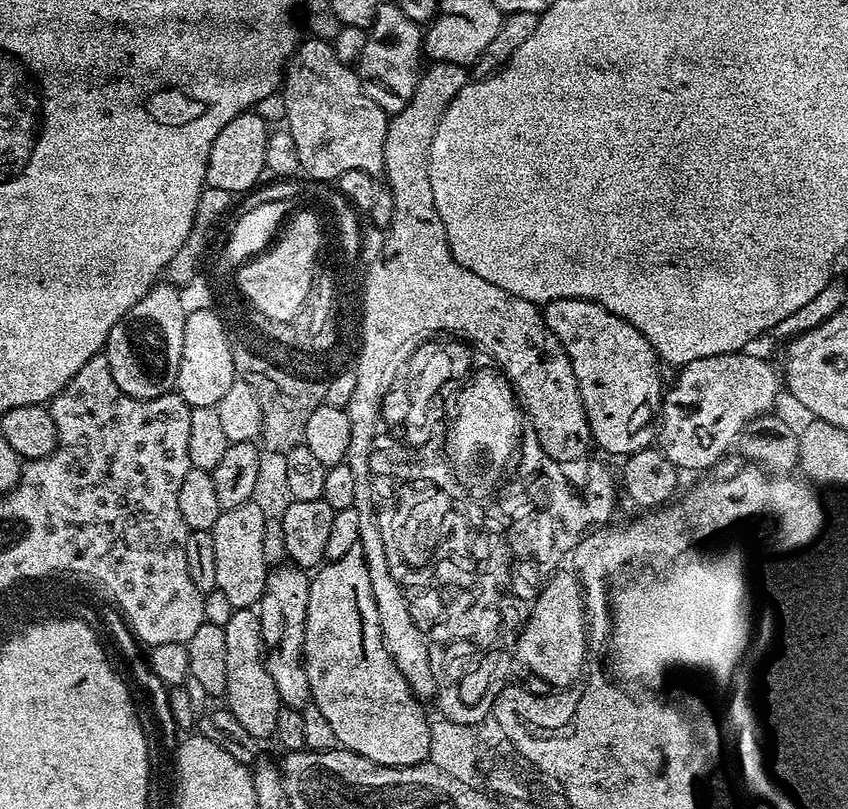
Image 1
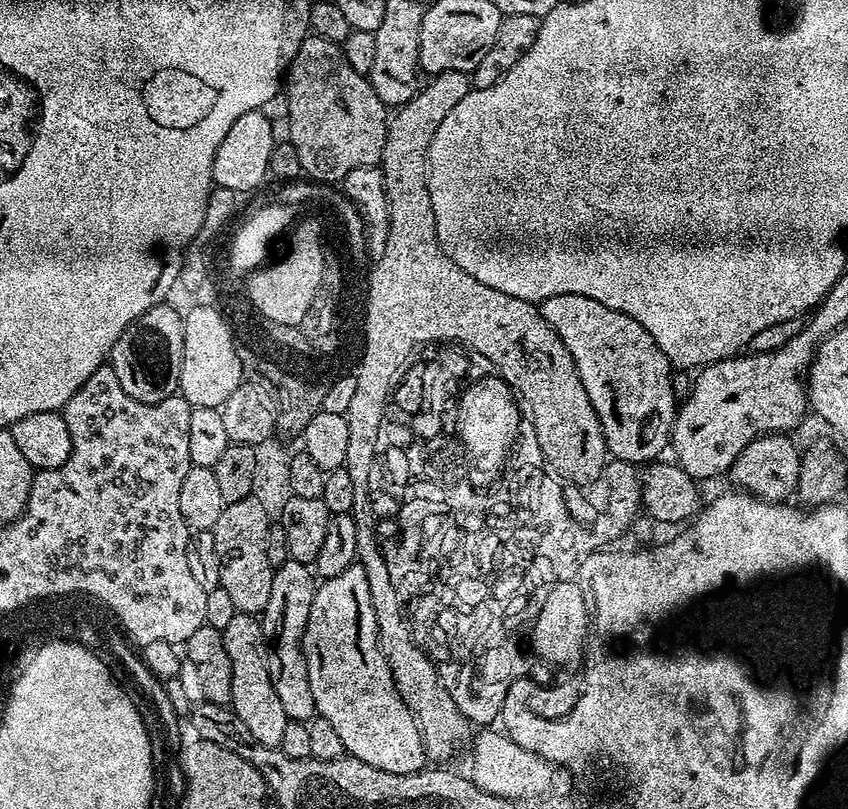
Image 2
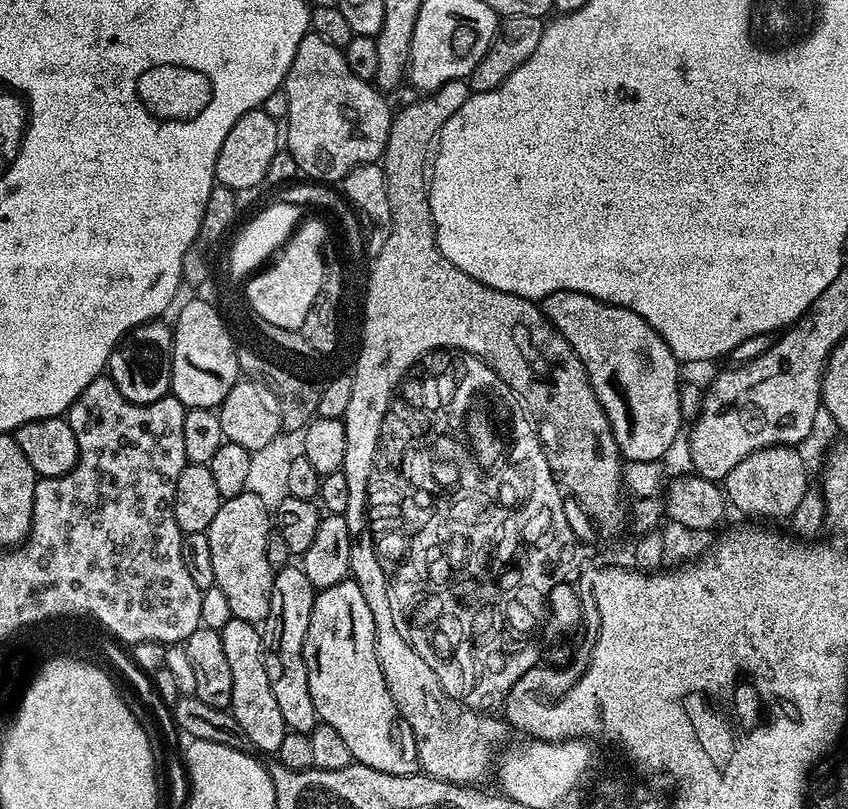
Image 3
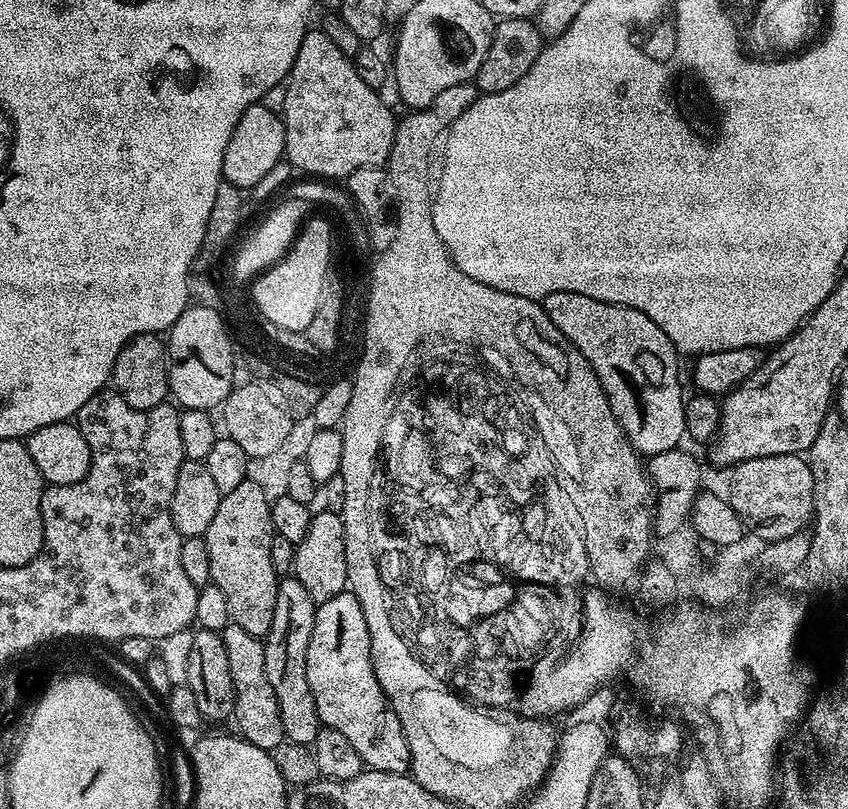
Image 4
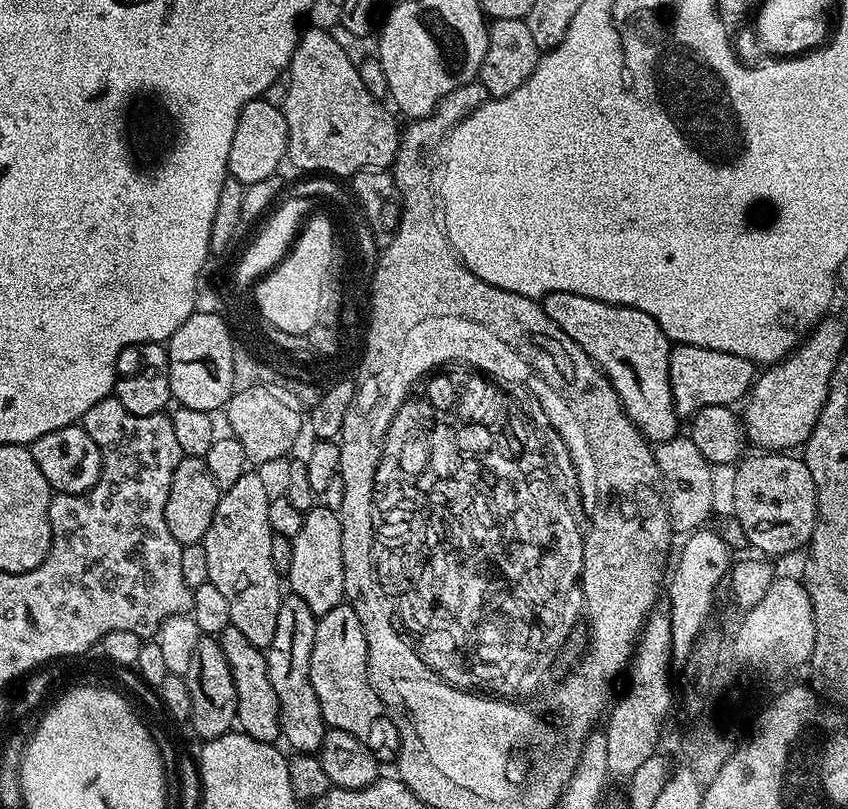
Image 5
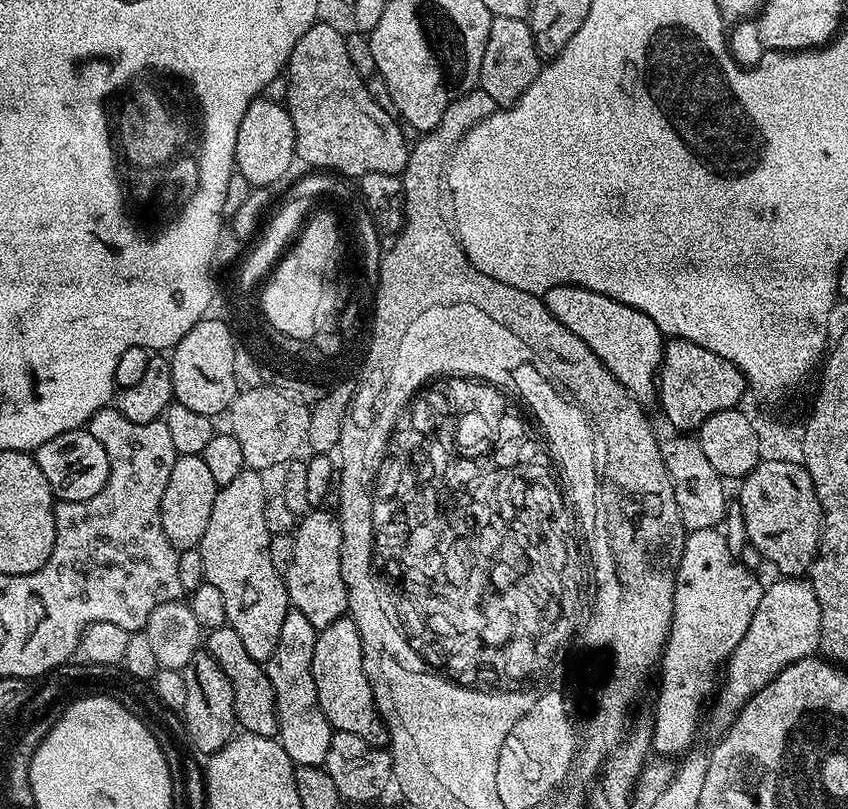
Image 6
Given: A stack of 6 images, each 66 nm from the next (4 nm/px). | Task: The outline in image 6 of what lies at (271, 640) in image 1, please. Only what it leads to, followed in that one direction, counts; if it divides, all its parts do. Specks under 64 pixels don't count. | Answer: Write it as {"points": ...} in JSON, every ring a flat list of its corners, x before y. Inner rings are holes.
{"points":[[289,610,282,622,278,646,274,646,274,654,266,662,270,686,274,686,279,742,292,763,302,767,323,765,334,731,326,714,322,714,322,706,318,702,318,686,314,686,312,663,317,631,314,626,310,626,306,614]]}

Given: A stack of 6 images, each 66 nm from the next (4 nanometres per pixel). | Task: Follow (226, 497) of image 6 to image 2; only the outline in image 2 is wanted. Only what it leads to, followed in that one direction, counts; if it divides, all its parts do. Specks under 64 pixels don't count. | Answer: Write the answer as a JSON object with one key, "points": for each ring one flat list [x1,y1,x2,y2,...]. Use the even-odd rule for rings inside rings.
{"points":[[247,496,242,502,225,504,218,522,211,532,214,534,214,554,218,554,218,578,220,588,230,594,238,612,263,613,266,602,270,602,270,582,274,566,266,558,270,518,258,502,258,498]]}

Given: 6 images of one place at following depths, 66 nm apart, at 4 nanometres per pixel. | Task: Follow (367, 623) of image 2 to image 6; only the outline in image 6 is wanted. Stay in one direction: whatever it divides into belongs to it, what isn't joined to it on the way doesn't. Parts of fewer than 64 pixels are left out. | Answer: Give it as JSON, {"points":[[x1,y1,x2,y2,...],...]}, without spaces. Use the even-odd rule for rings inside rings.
{"points":[[340,616,334,622,330,622,330,626,317,631,312,669,314,686,318,686,318,702,322,706,322,714,326,714,333,729,337,732,358,734,358,738,366,738,366,742,377,746,383,745,386,740,386,729,376,708,372,687,364,673,362,642,358,626,354,626,351,616]]}

